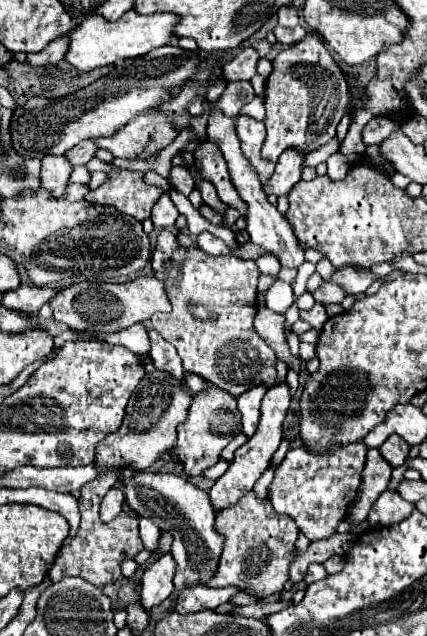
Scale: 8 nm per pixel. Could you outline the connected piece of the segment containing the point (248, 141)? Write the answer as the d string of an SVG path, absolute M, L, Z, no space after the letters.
M238 115L234 117L234 121L236 121L236 133L242 145L242 153L258 173L262 185L266 185L266 181L270 179L270 173L274 171L274 163L262 161L262 153L260 153L262 141L266 137L266 127L262 121L252 119L250 115Z

